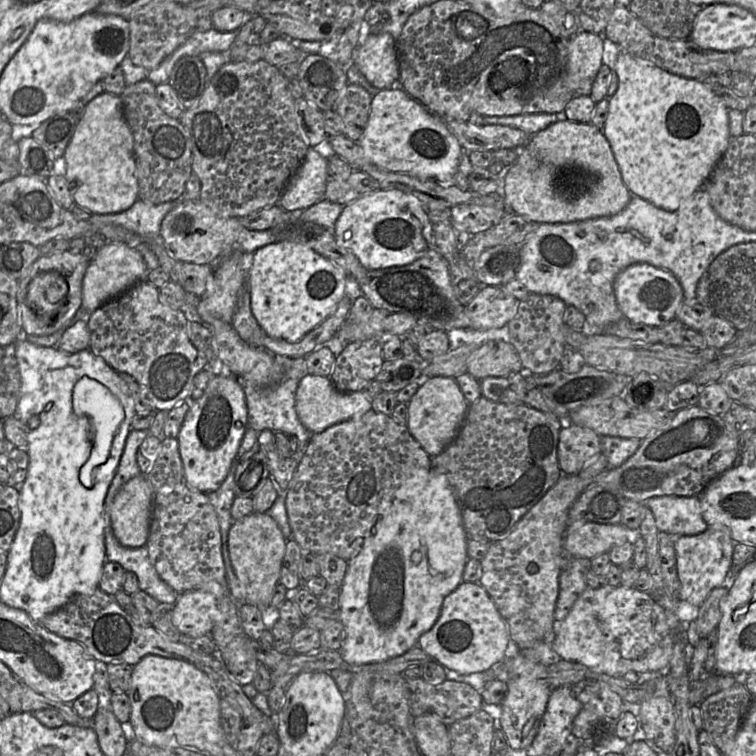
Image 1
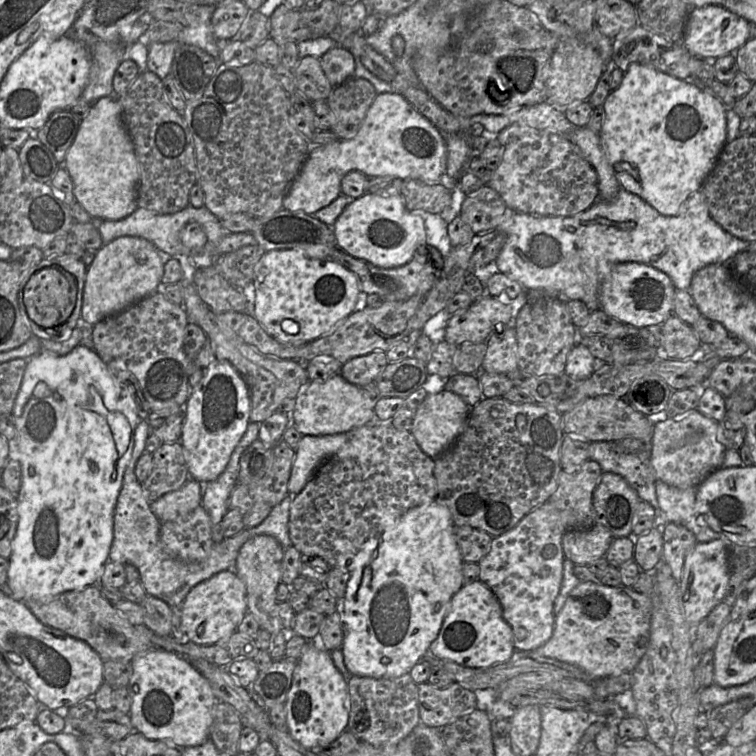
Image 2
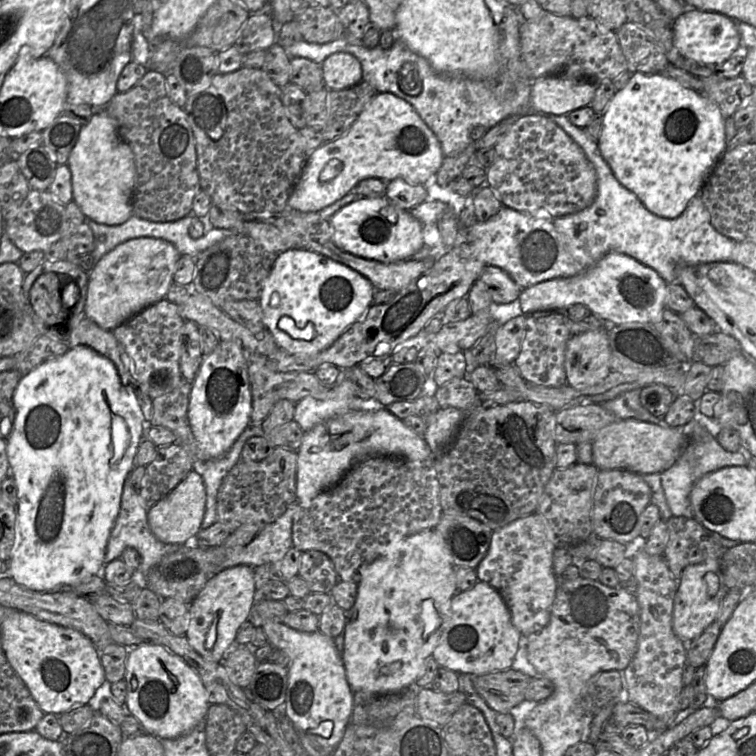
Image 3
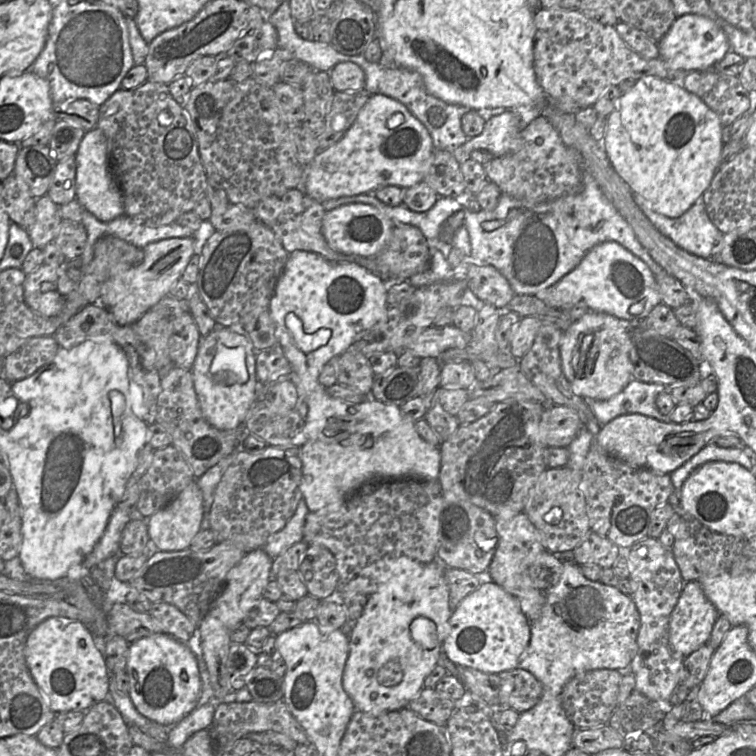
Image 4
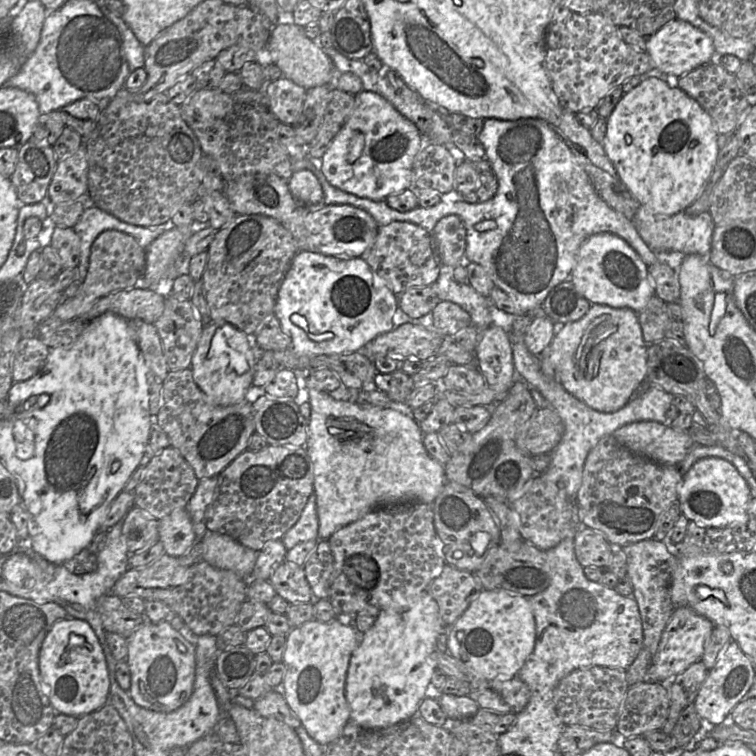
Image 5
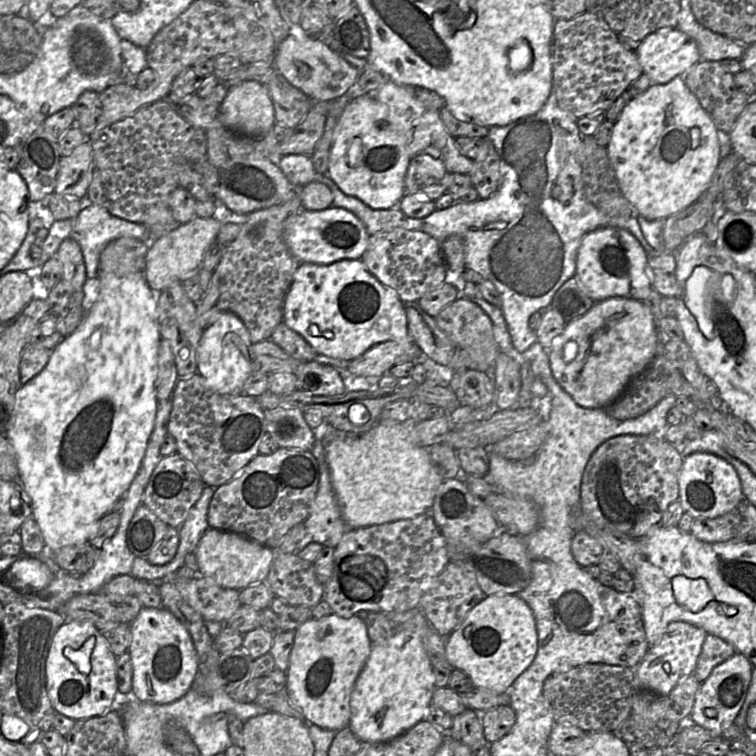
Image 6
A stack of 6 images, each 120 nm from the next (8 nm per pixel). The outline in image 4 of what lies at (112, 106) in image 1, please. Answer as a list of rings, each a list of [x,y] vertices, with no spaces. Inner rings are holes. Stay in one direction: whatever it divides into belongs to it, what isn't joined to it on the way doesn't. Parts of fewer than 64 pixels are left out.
[[[98,127],[84,134],[75,154],[75,160],[76,199],[83,208],[101,222],[109,222],[123,215],[123,196],[110,171],[106,137]]]

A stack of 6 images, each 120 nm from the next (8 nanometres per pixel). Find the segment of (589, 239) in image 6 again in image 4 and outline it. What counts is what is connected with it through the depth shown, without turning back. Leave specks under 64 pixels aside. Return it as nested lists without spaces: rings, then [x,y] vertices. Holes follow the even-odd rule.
[[[614,241],[591,248],[574,269],[535,296],[552,308],[566,308],[584,302],[589,311],[609,314],[628,322],[641,321],[661,302],[655,276],[649,267]]]

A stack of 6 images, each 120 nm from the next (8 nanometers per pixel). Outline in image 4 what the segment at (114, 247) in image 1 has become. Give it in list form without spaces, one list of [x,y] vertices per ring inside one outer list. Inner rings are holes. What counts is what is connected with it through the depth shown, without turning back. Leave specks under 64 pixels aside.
[[[169,238],[153,242],[143,248],[143,260],[117,275],[102,286],[99,304],[105,307],[119,325],[132,325],[162,298],[181,278],[189,260],[195,254],[194,239]]]

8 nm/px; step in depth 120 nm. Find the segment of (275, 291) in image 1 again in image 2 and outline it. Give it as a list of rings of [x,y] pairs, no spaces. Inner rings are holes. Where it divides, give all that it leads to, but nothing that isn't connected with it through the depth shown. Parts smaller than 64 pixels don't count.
[[[297,249],[265,252],[254,267],[253,315],[277,341],[302,346],[329,333],[353,313],[361,291],[357,276],[331,259],[313,258]]]

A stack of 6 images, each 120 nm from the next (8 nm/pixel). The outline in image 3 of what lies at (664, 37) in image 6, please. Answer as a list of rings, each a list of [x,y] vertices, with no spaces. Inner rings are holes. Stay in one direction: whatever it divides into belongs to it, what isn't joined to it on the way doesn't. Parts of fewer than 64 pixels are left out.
[[[687,8],[674,20],[673,40],[684,57],[704,65],[721,64],[741,47],[736,21],[718,12],[696,8]]]

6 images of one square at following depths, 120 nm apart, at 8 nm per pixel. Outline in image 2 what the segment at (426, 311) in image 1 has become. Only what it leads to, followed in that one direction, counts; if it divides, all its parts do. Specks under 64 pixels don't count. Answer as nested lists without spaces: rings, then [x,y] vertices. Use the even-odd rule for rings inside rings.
[[[338,247],[332,251],[331,260],[340,263],[357,276],[361,291],[367,294],[378,294],[383,298],[383,302],[405,301],[417,294],[426,295],[441,277],[444,264],[442,254],[435,247],[431,247],[421,255],[414,254],[413,258],[407,264],[395,268],[375,266],[367,261],[351,256]]]

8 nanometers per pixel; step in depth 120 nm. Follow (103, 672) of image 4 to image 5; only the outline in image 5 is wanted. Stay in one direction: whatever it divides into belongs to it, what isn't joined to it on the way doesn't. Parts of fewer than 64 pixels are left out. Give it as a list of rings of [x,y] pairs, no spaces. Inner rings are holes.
[[[68,617],[53,624],[40,648],[39,669],[57,714],[82,717],[109,703],[110,679],[105,654],[94,630],[85,620]]]

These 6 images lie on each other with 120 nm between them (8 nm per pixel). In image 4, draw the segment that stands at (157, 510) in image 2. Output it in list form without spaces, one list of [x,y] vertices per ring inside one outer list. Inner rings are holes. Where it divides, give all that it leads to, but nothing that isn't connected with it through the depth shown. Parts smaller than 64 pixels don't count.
[[[197,481],[191,482],[172,502],[147,519],[151,541],[162,552],[190,547],[201,530],[203,495]]]

